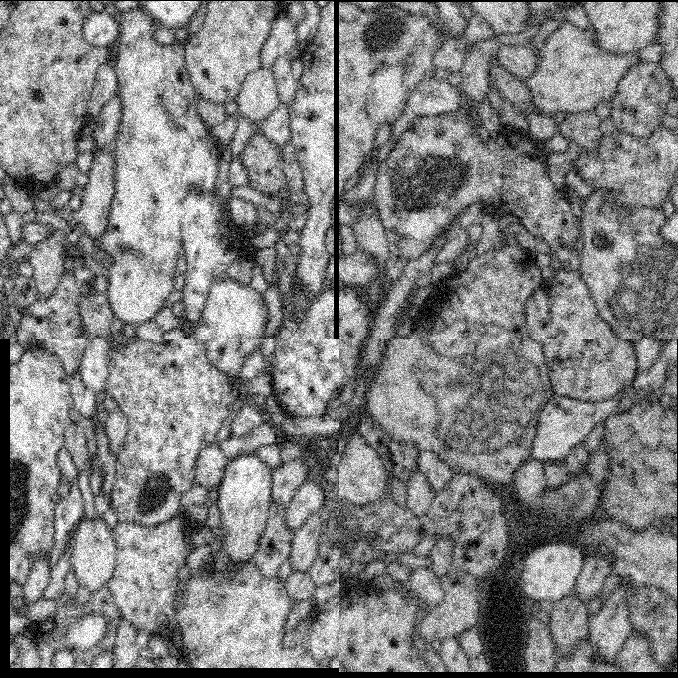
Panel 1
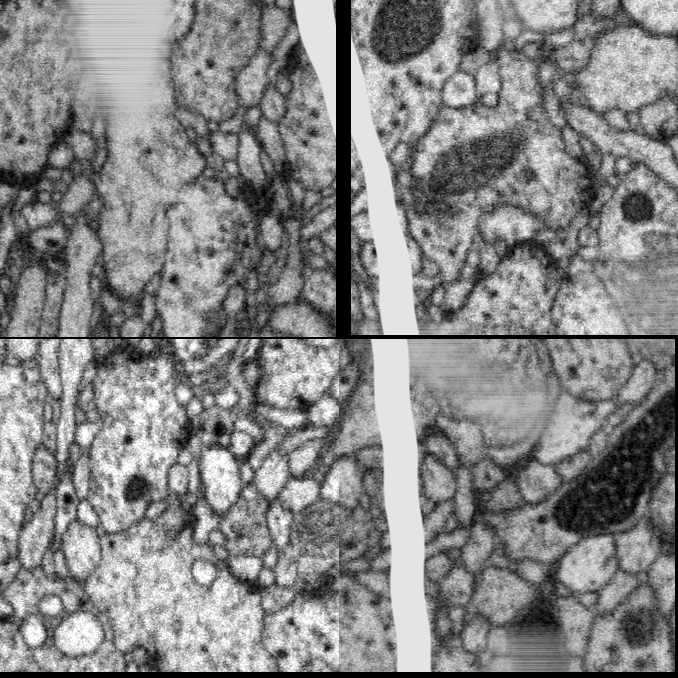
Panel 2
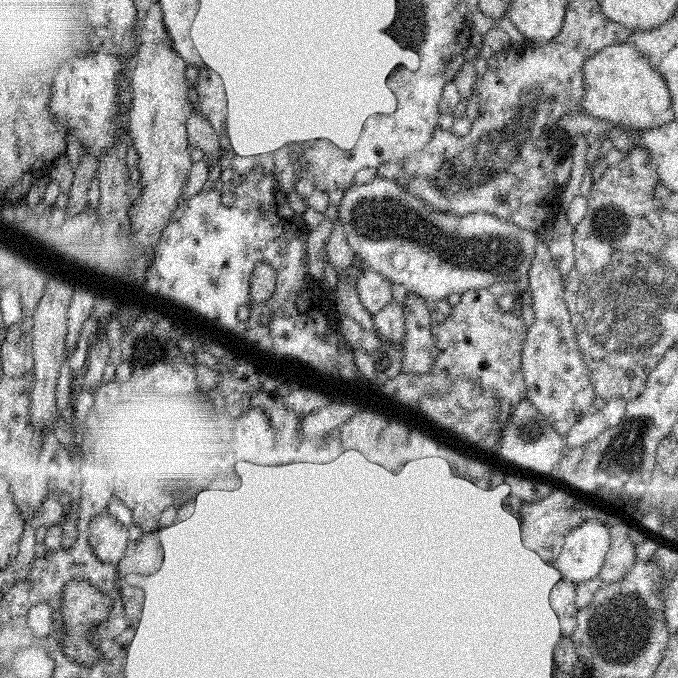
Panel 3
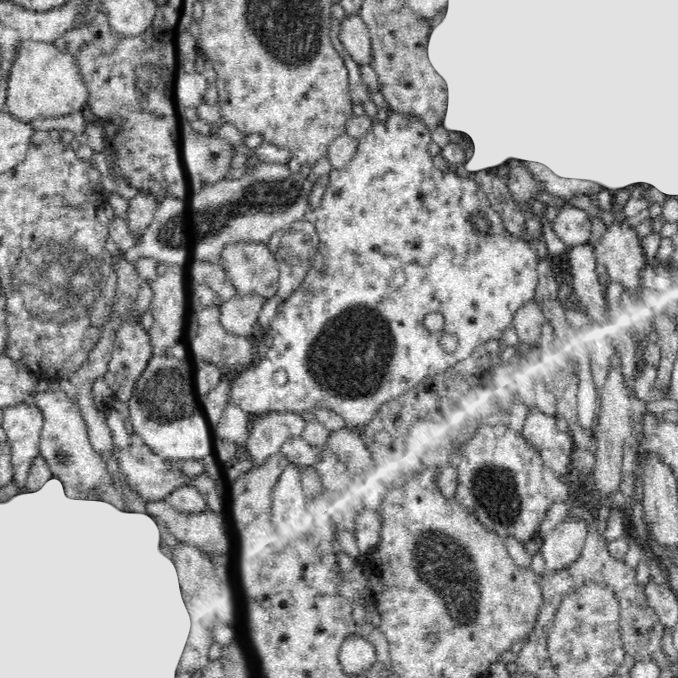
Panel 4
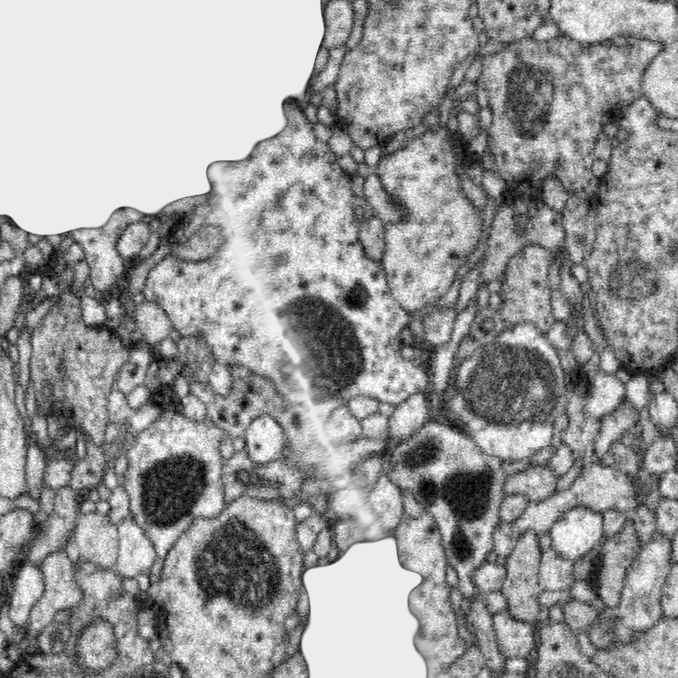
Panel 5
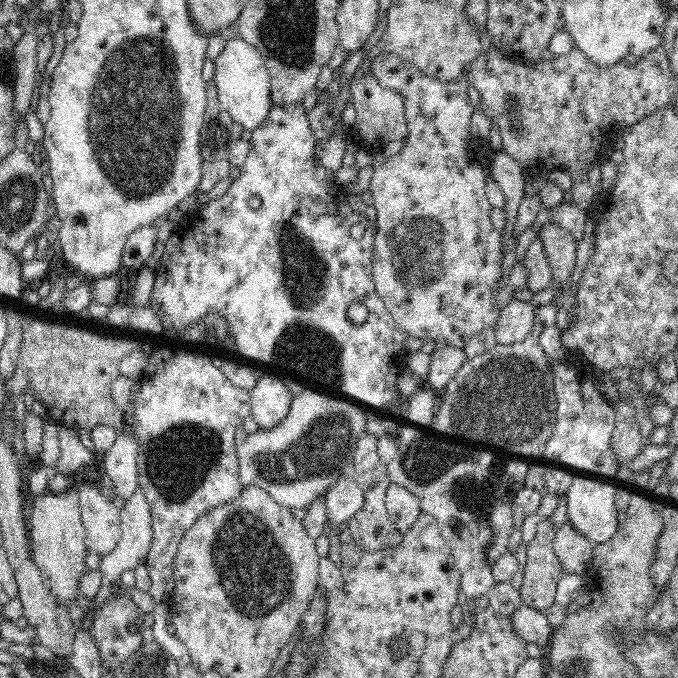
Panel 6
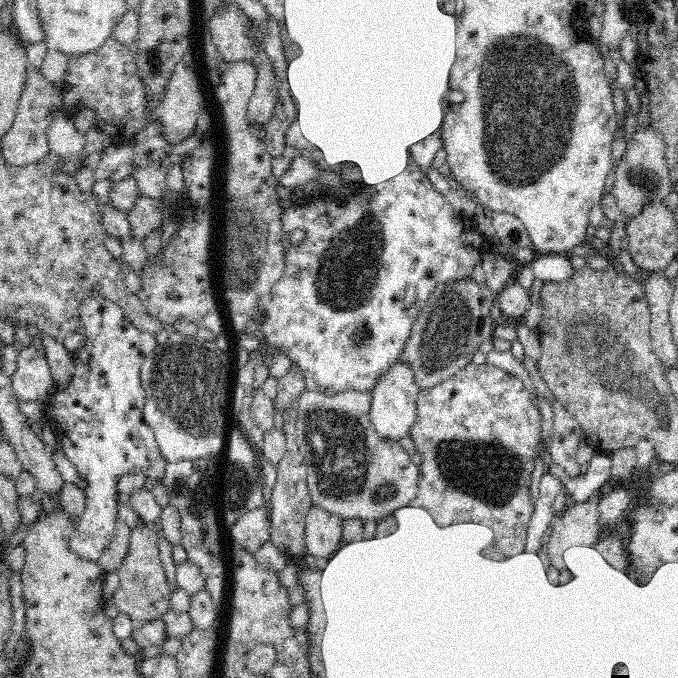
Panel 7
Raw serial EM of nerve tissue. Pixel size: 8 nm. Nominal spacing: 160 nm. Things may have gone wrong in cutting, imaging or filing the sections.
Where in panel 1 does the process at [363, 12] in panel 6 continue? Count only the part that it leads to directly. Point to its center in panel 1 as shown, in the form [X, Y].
[258, 96]

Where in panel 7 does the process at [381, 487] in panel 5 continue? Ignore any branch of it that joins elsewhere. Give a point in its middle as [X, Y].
[250, 530]

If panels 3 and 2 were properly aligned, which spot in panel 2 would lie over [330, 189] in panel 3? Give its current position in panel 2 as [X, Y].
[330, 173]

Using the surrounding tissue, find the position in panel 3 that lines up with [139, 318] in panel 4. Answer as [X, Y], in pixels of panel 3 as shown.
[544, 344]

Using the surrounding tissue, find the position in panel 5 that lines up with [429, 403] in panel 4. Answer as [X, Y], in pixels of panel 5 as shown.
[252, 412]

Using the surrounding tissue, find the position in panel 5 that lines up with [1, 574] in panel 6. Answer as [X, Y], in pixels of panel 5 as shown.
[0, 591]

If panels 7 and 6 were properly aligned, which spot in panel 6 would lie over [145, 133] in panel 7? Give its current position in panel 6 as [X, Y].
[550, 141]

